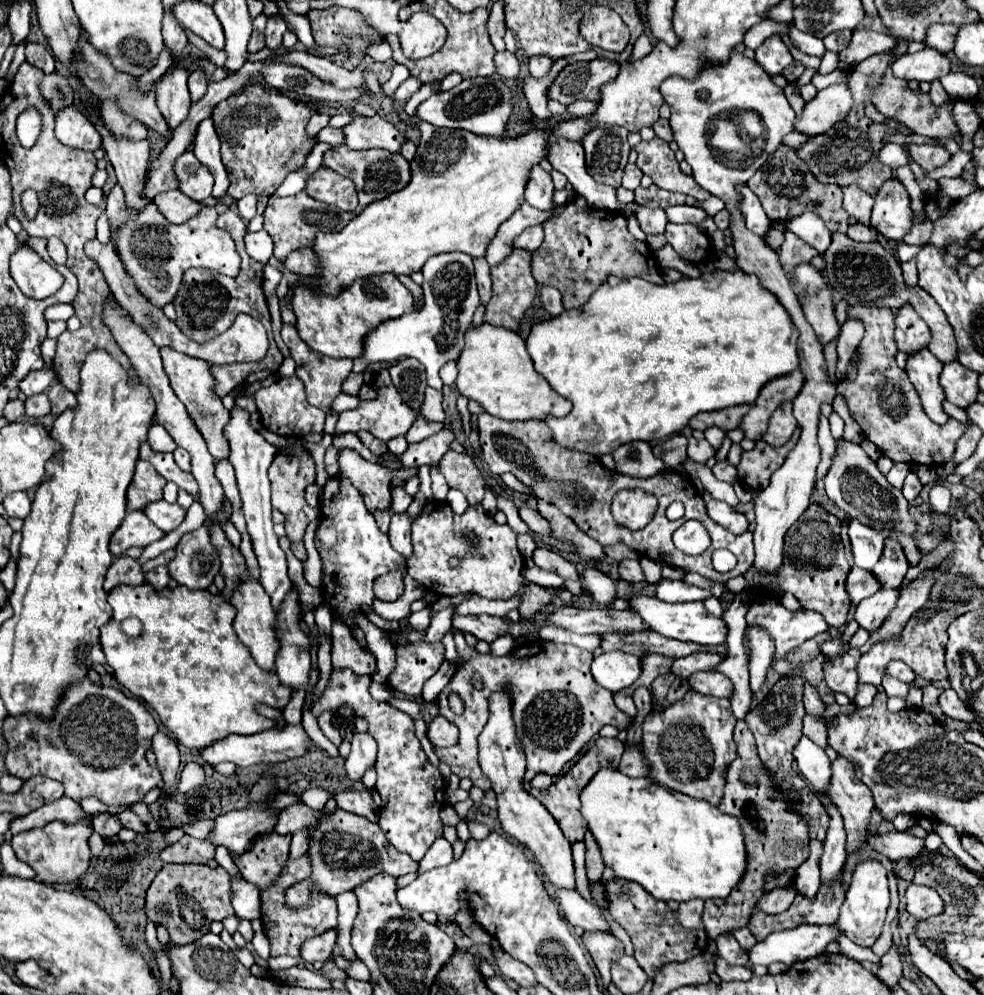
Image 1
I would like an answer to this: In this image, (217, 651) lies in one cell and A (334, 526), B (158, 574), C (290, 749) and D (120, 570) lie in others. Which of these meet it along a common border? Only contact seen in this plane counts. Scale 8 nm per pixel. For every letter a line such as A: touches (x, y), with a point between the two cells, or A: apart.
A: apart
B: touches (153, 587)
C: touches (236, 734)
D: touches (125, 584)

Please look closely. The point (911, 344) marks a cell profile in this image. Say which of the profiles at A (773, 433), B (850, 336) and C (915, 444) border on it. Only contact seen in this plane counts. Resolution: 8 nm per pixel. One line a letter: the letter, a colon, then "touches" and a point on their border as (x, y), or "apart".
A: apart
B: apart
C: touches (894, 335)

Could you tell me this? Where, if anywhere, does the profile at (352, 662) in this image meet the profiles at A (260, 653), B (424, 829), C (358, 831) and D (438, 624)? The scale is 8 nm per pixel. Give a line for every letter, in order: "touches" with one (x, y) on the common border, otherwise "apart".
A: apart
B: touches (352, 671)
C: apart
D: apart

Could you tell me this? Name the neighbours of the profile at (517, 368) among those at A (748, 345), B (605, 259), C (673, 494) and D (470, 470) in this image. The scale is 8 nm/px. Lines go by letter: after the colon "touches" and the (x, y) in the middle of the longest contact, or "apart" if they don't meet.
A: touches (550, 385)
B: apart
C: touches (512, 420)
D: apart

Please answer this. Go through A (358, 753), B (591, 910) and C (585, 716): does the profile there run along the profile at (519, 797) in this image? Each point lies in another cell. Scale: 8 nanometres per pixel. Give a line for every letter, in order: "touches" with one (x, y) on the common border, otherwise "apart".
A: apart
B: touches (566, 888)
C: touches (515, 732)

